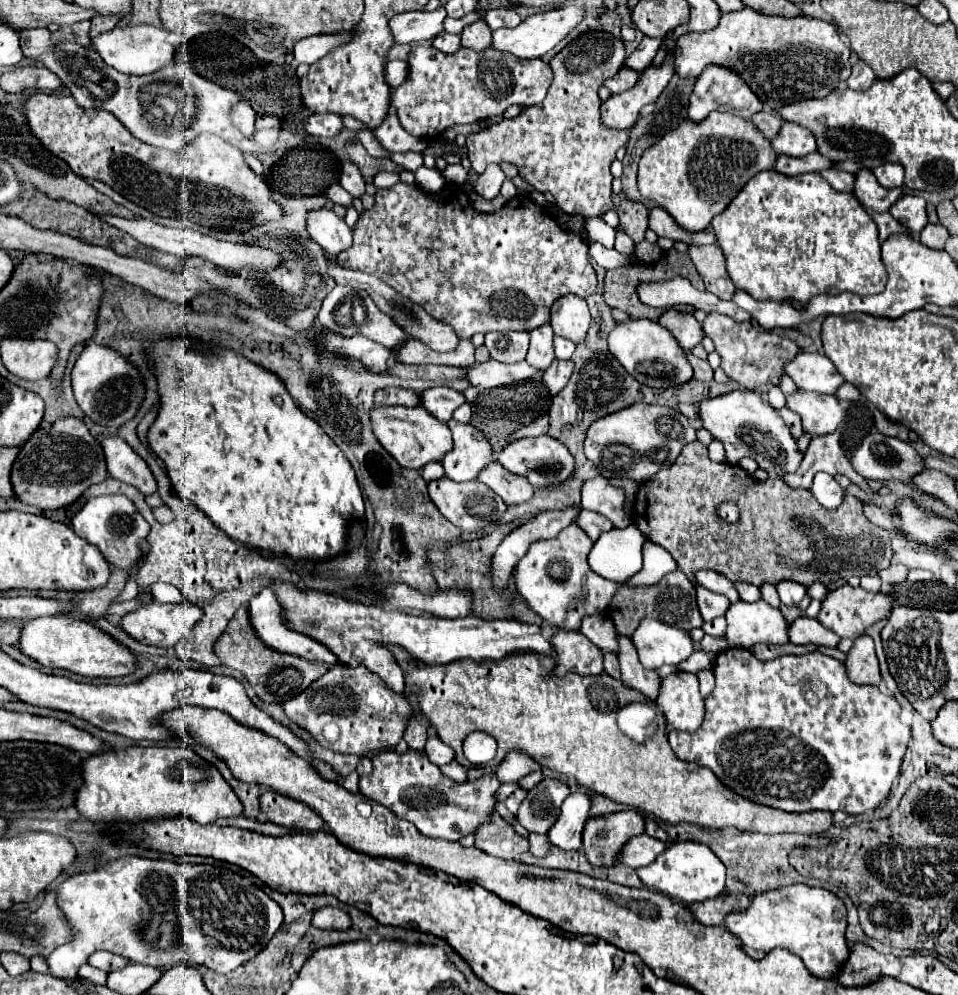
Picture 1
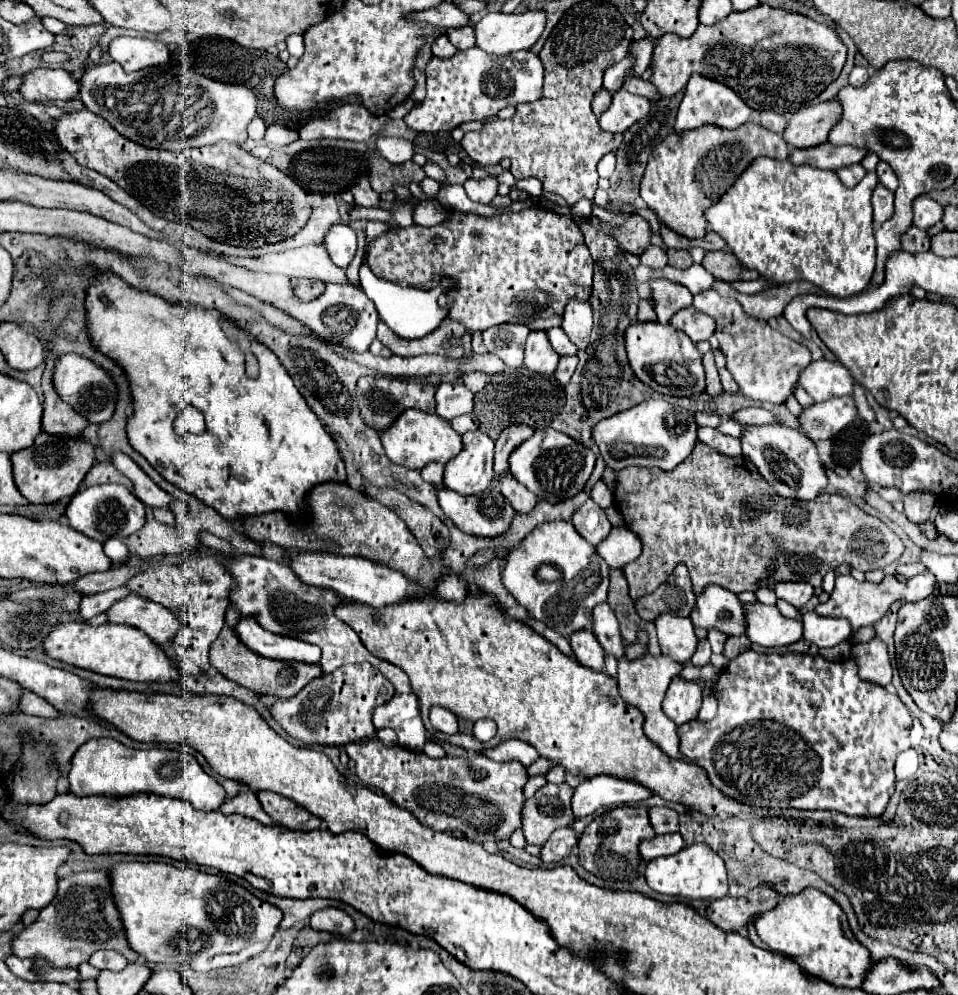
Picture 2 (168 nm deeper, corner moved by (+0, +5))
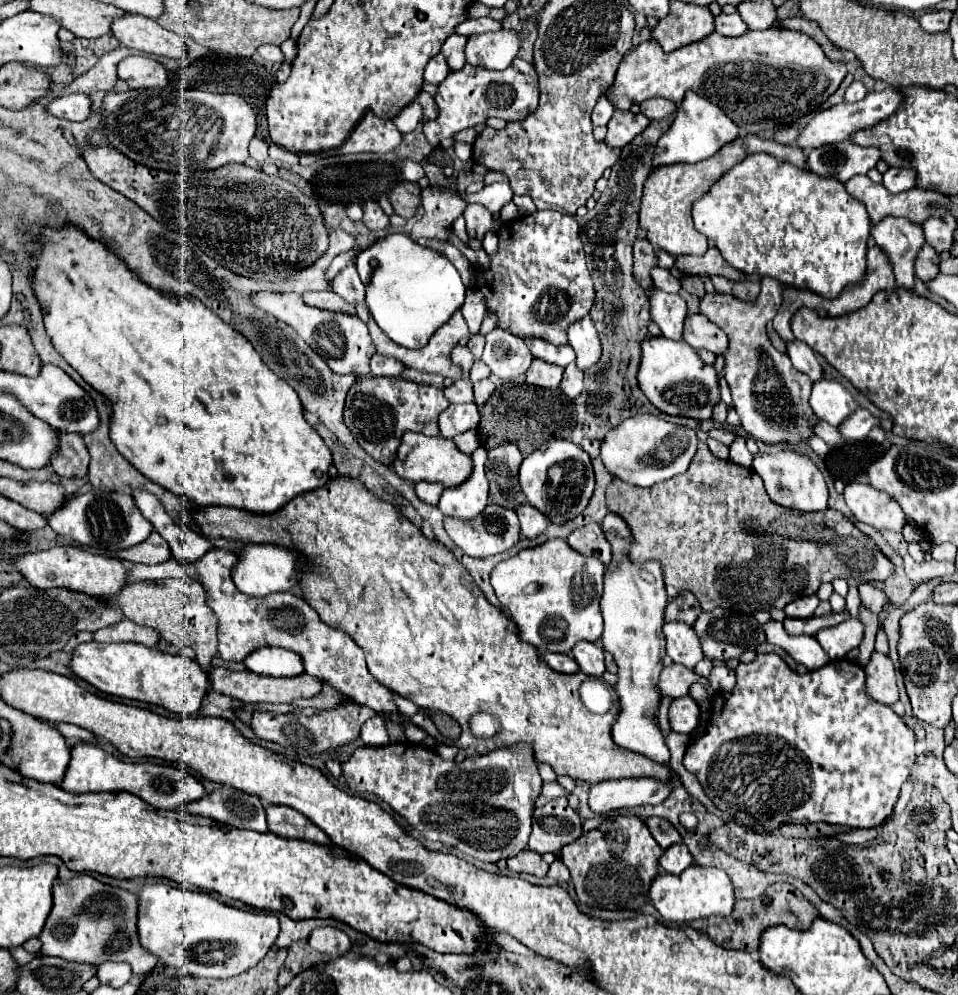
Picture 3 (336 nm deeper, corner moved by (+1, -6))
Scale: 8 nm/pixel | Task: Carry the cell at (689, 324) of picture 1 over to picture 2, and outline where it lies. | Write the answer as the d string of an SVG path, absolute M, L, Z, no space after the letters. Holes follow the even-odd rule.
M693 306L675 312L669 322L673 328L685 332L695 344L701 340L709 340L715 332L715 320L711 316L695 310Z

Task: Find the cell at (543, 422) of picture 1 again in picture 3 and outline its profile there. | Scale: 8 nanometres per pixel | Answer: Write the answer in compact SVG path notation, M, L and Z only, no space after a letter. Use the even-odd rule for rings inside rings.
M504 443L488 451L488 461L484 469L490 481L490 503L514 511L526 503L526 495L522 493L518 483L520 463L522 455L514 443Z

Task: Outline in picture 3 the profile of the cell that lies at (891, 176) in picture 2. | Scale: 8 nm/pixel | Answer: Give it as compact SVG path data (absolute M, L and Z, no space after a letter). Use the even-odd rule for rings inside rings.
M888 169L884 173L884 187L892 193L908 191L916 187L916 171L914 169Z

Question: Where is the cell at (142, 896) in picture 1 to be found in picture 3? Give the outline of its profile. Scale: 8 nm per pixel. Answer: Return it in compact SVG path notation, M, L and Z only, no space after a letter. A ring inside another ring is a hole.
M146 883L138 893L138 903L140 903L138 909L140 945L150 953L158 955L158 959L166 967L186 969L190 975L198 975L198 977L228 979L248 971L270 951L270 947L274 945L280 933L280 923L274 913L250 913L250 911L234 909L202 891L176 889L164 883Z

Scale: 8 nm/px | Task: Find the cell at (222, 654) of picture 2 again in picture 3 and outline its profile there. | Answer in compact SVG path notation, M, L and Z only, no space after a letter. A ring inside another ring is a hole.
M222 667L210 669L210 683L214 689L220 689L222 693L242 701L242 703L288 703L294 699L310 699L316 697L322 691L322 683L320 679L312 677L312 675L296 675L290 679L276 679L276 677L260 677L252 671L228 671Z

